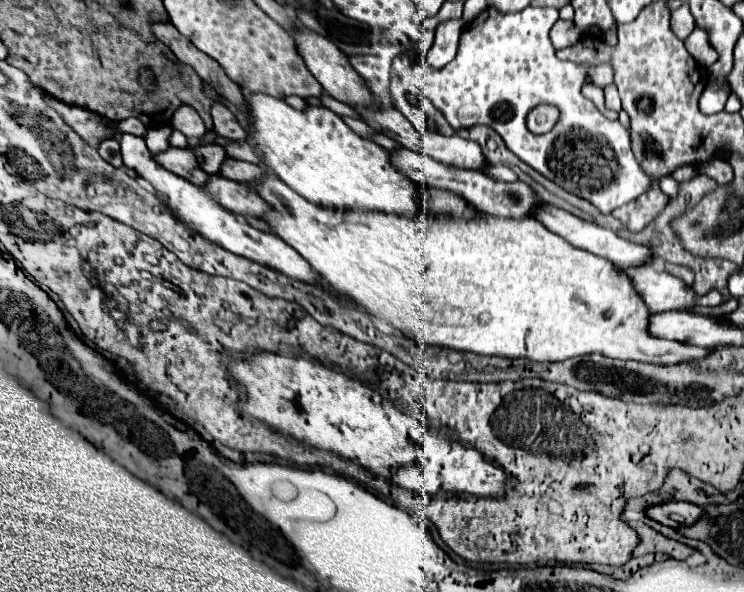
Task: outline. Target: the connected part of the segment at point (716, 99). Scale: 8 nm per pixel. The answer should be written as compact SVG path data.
M710 79L710 85L704 89L698 101L698 107L704 115L714 115L724 109L726 99L728 99L728 83L722 79Z

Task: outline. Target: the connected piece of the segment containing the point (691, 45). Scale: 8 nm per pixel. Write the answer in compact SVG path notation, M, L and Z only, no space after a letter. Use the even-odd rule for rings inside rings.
M694 29L692 35L684 41L686 43L686 49L688 53L702 65L702 67L710 67L712 63L718 61L718 53L714 49L710 49L710 43L708 43L708 37L702 29Z

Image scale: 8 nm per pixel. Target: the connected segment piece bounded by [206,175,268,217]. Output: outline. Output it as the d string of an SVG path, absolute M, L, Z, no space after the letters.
M210 175L206 187L214 191L220 199L220 205L232 213L262 217L268 211L268 205L264 205L264 201L260 201L260 197L254 191L246 189L242 183L228 181L220 175Z

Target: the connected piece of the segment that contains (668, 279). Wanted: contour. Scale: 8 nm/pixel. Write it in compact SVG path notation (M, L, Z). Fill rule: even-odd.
M652 259L648 265L626 267L626 277L632 281L636 293L642 297L650 313L660 311L684 311L694 305L710 305L708 297L696 297L692 289L684 291L684 283L664 271L662 259Z

